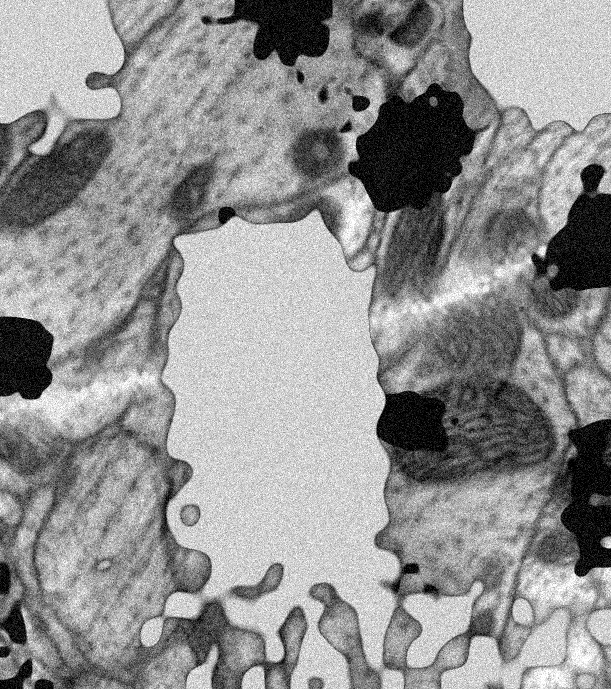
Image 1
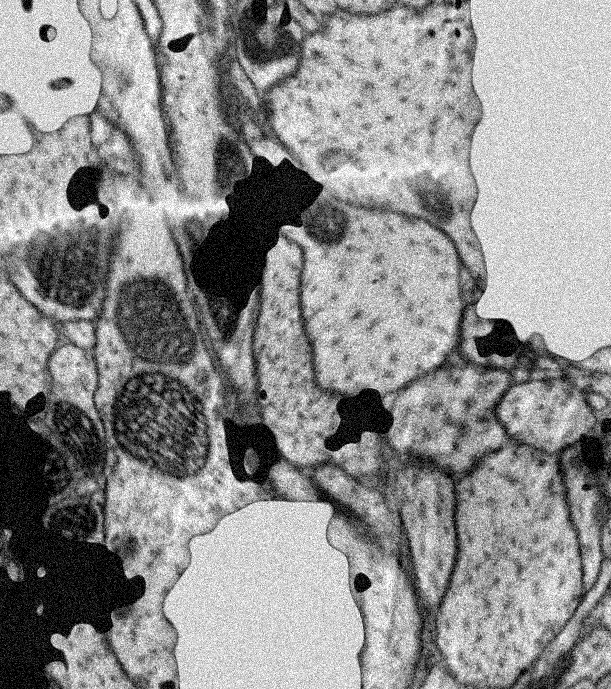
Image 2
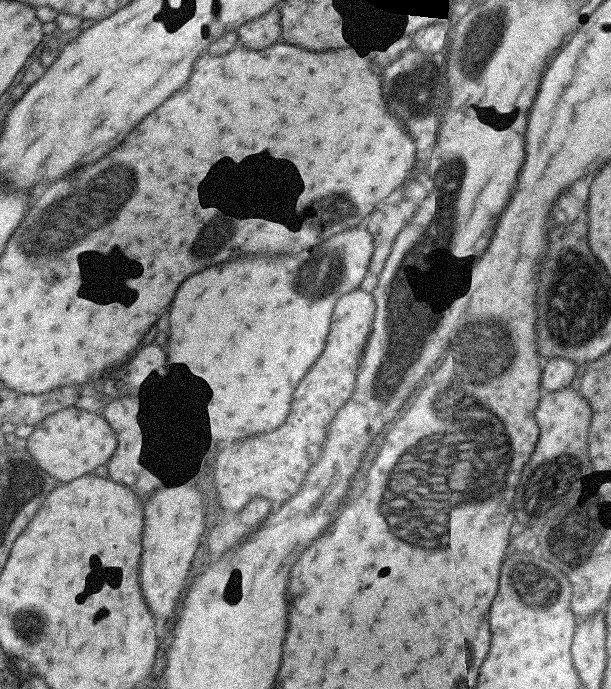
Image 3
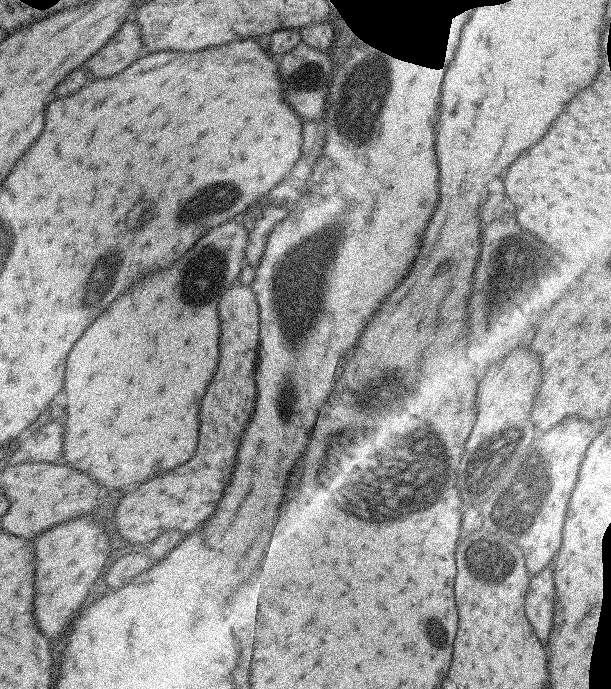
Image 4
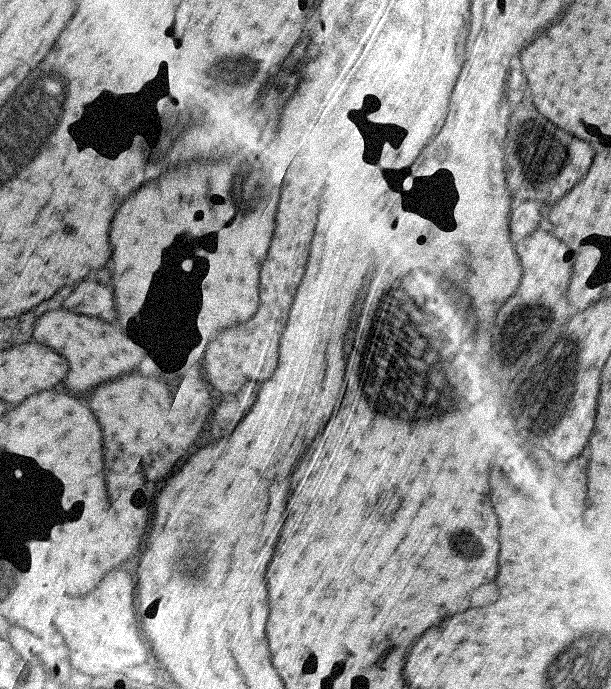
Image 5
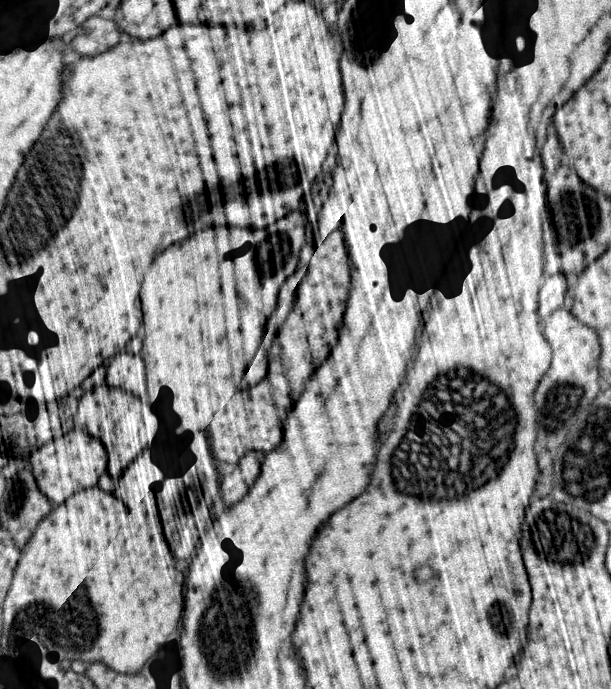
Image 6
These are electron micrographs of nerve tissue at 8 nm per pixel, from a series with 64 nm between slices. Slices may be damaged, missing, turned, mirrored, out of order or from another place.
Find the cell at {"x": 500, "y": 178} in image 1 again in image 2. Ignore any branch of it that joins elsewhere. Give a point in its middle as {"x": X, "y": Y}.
{"x": 119, "y": 155}

